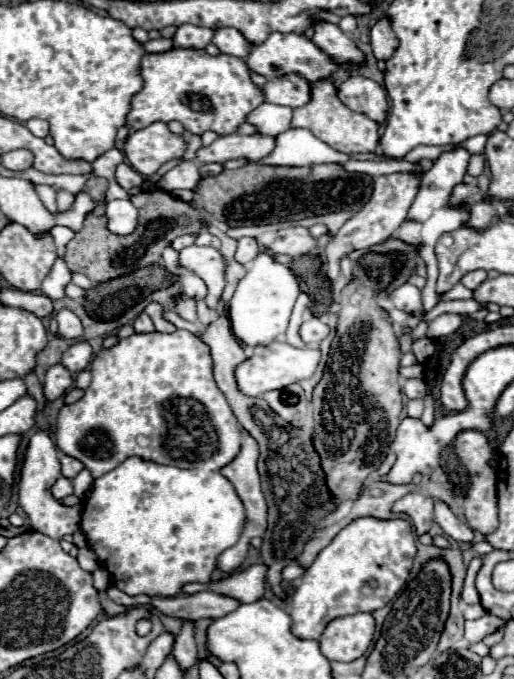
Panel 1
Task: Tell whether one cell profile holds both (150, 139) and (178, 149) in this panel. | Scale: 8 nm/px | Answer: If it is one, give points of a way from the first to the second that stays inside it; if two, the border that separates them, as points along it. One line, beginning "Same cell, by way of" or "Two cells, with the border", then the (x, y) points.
Same cell, by way of (163, 150)

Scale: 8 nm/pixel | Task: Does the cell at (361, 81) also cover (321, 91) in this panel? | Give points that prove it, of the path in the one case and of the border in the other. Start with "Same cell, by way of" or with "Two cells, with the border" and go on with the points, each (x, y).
Two cells, with the border (337, 88), (338, 98), (340, 102), (344, 103), (344, 106), (347, 106), (354, 112), (368, 116), (368, 118), (378, 122), (380, 125)

